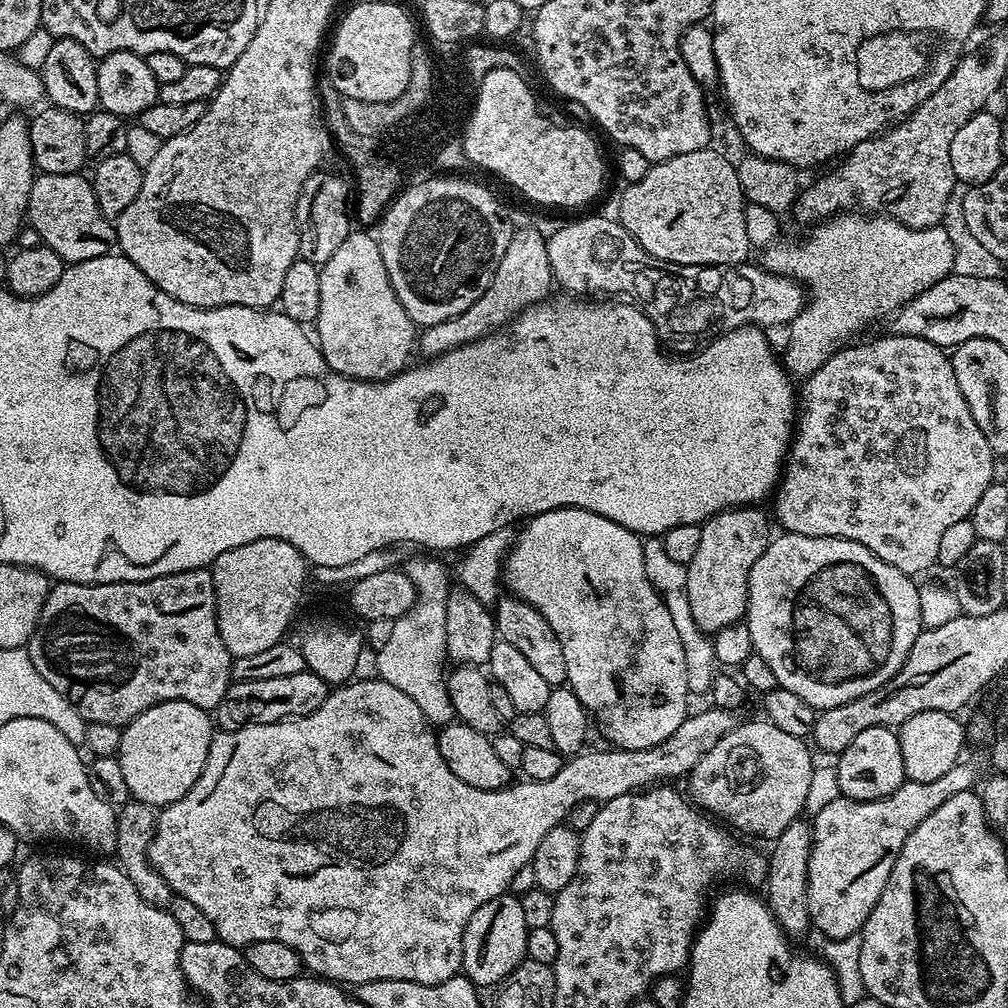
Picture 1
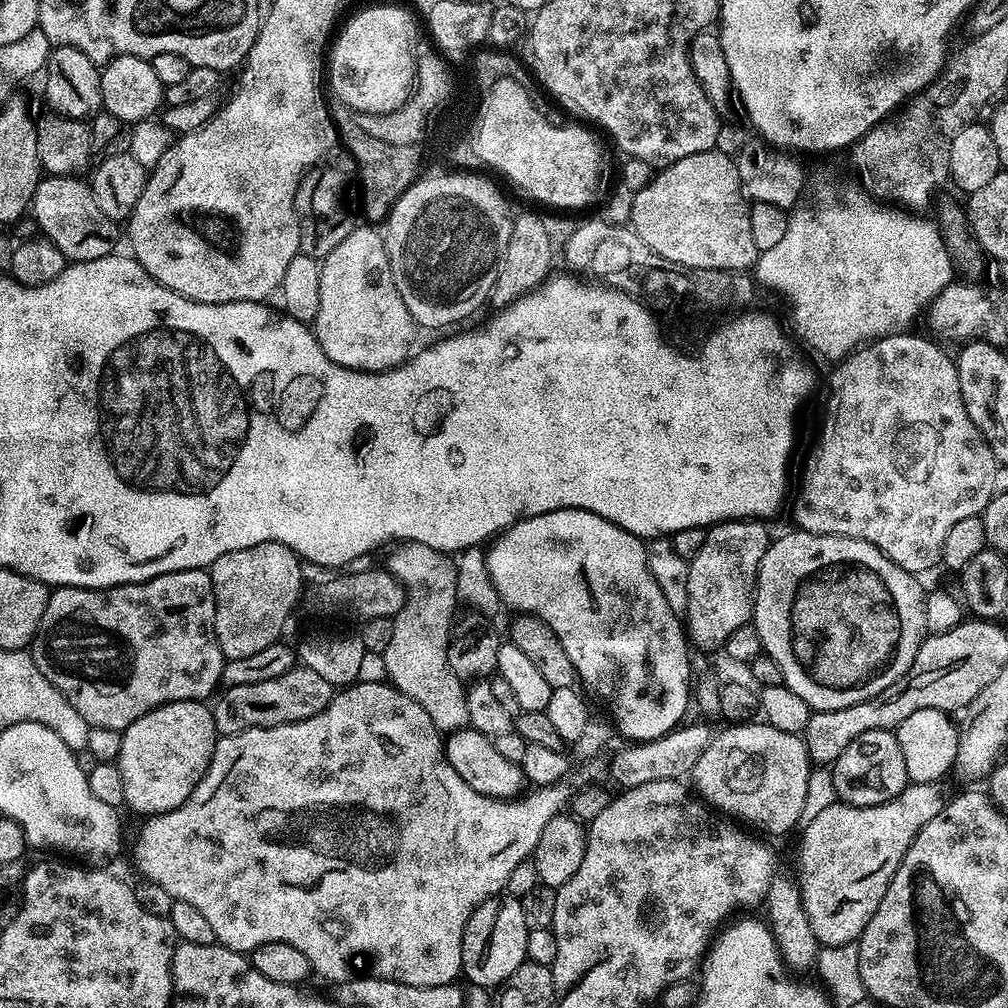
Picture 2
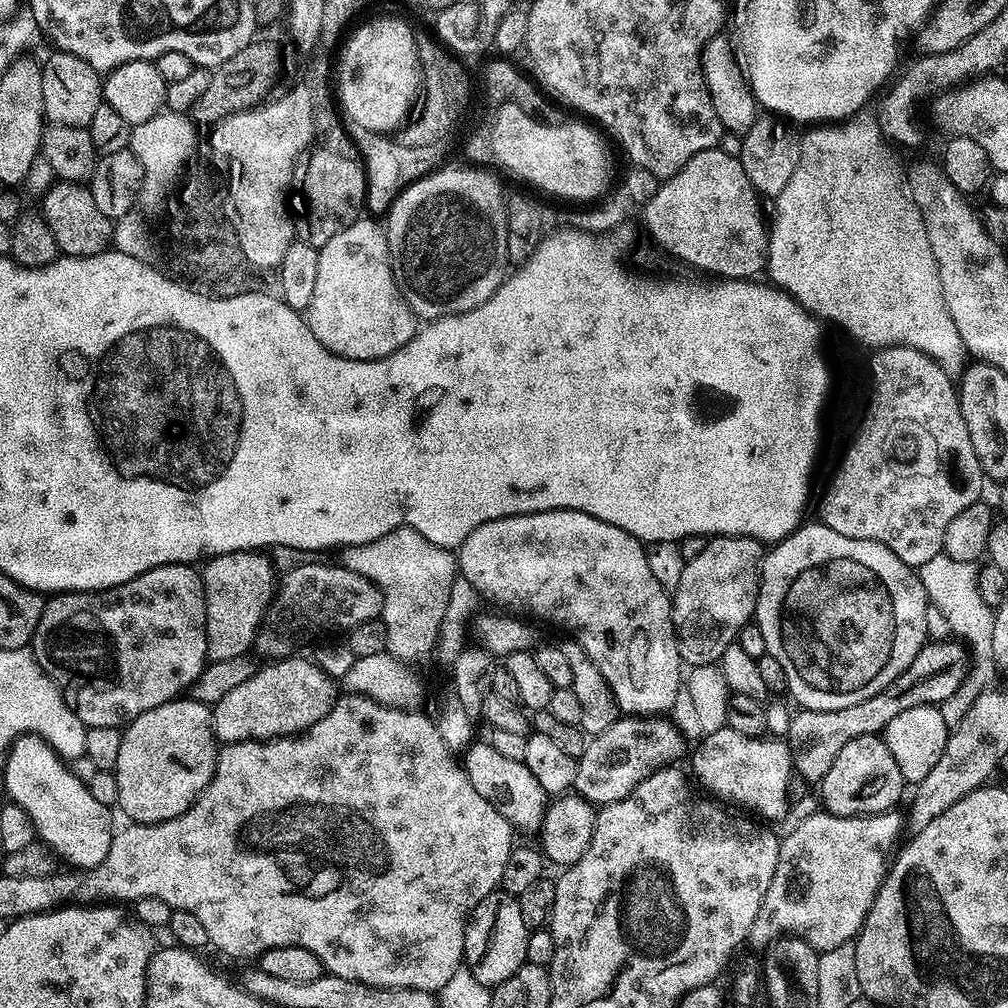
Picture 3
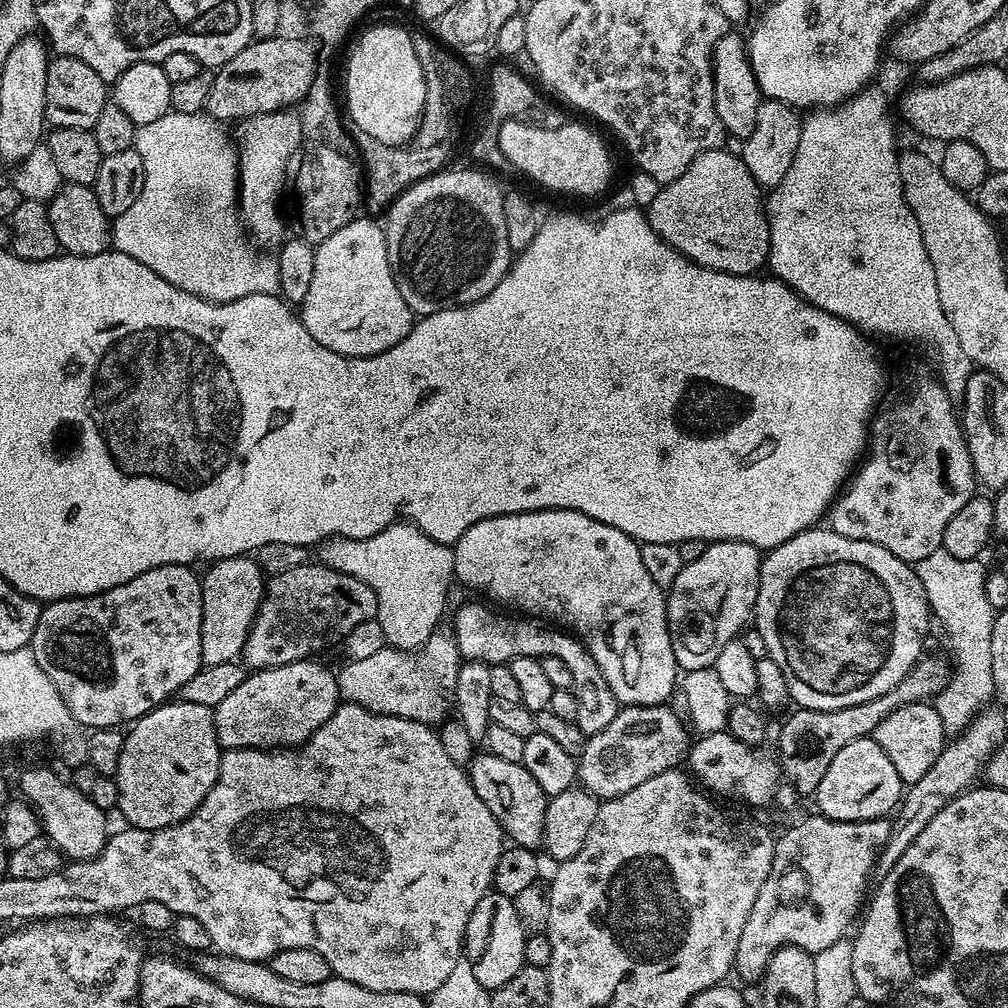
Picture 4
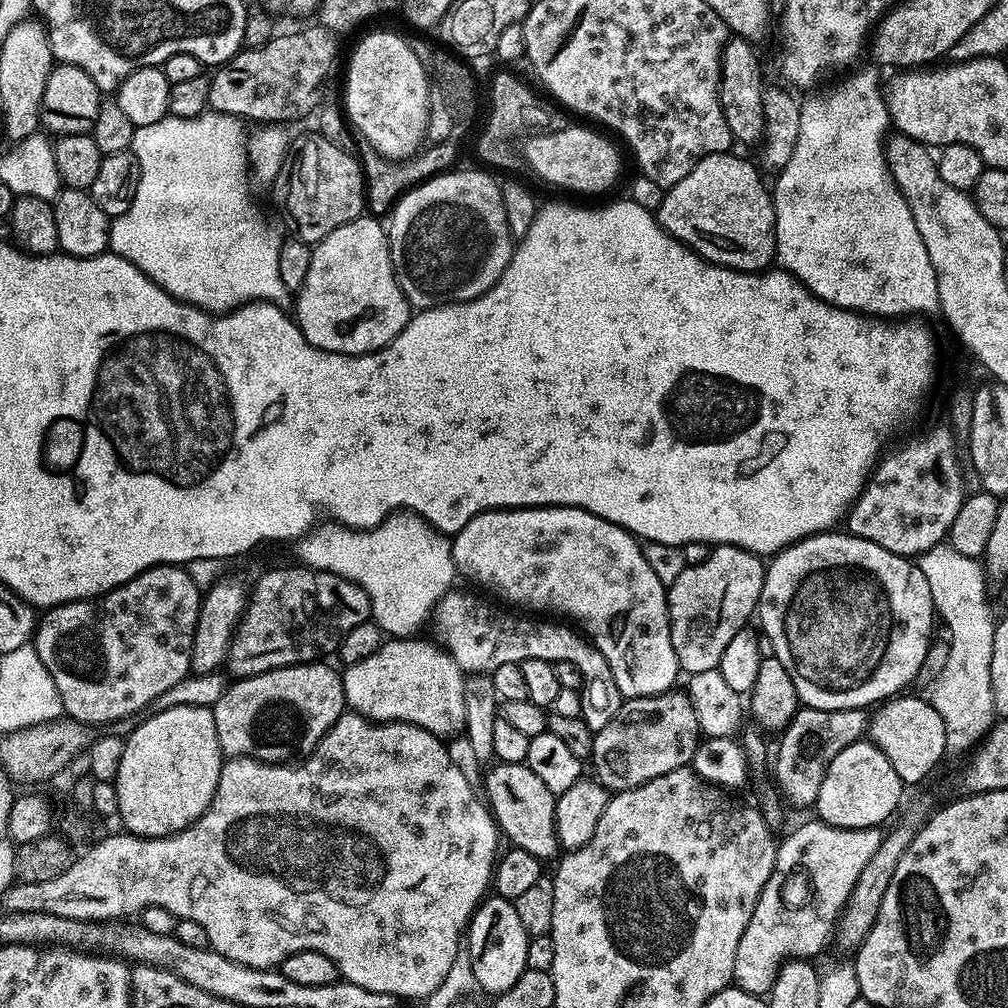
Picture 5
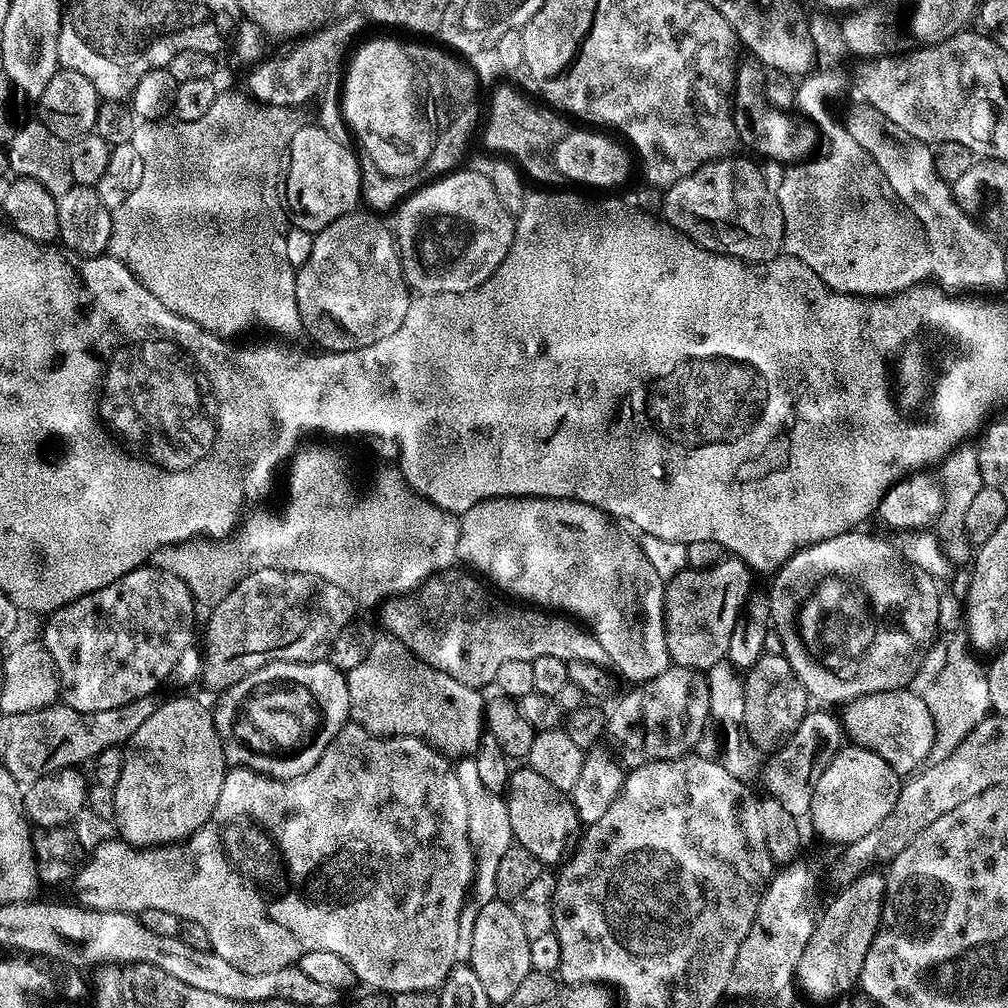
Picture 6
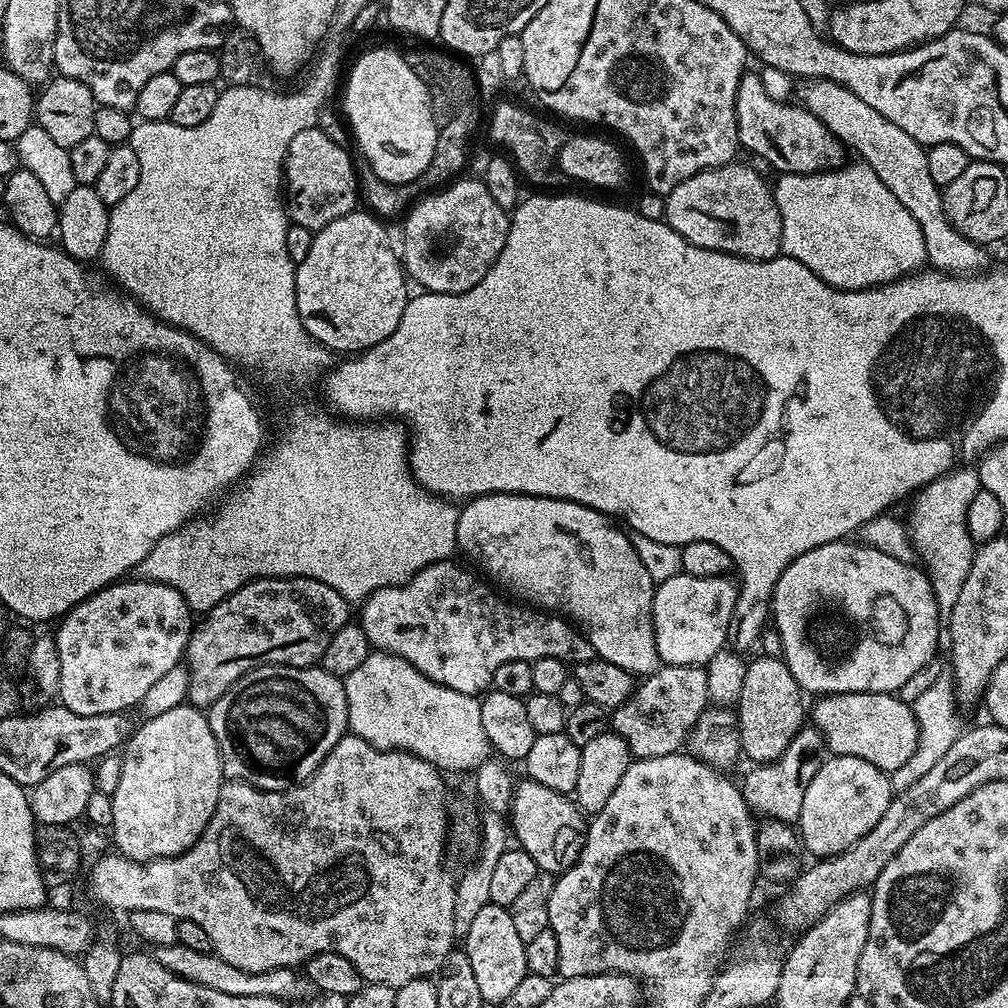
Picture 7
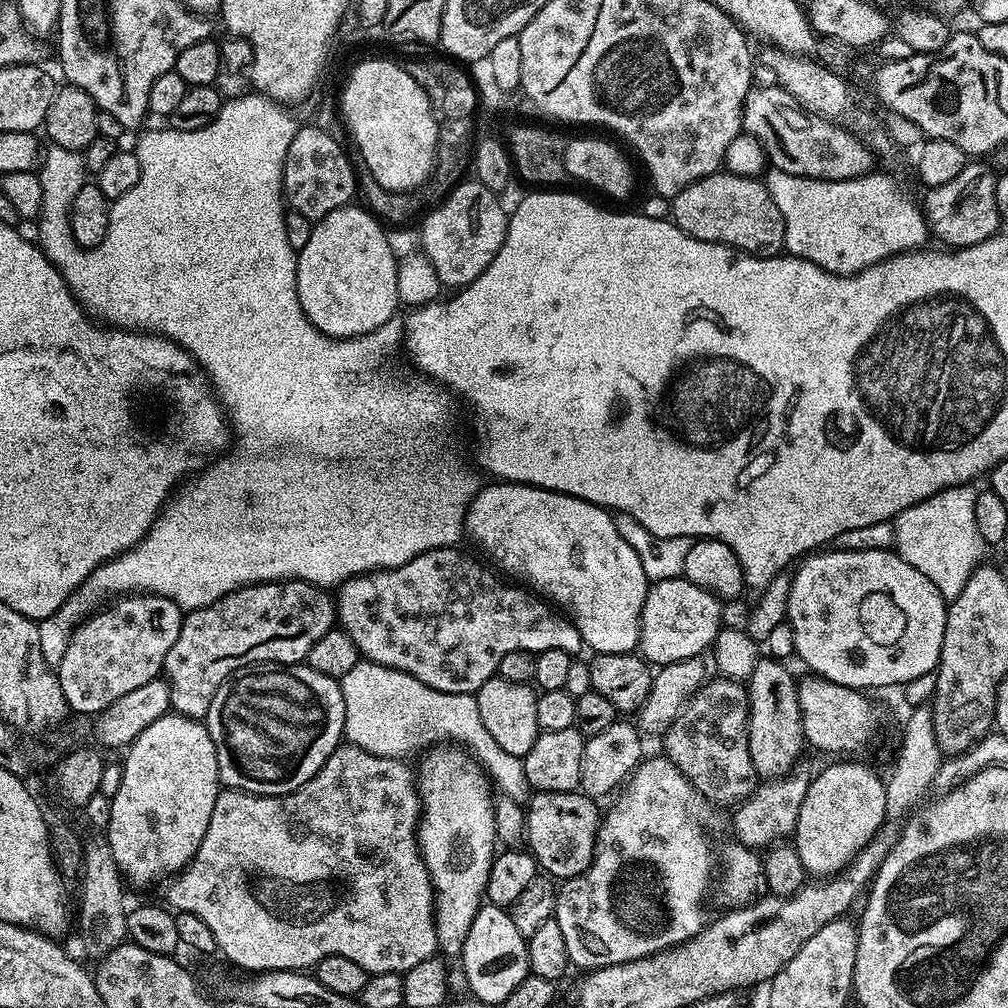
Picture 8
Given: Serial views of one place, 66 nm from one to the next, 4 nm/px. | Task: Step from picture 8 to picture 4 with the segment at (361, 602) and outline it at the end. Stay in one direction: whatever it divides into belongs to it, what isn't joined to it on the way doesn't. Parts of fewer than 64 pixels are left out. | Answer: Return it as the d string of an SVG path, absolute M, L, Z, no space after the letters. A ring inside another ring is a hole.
M484 604L462 605L457 610L456 617L450 620L457 650L461 657L465 661L480 661L489 666L508 664L519 656L562 658L562 662L566 662L566 666L570 666L573 685L578 686L582 710L575 718L576 725L581 728L585 737L598 734L598 730L606 730L606 726L610 726L610 722L614 722L622 705L617 700L614 690L610 690L610 682L606 680L606 674L602 672L598 662L588 653L588 649L584 647L583 643L575 635L569 634L559 627L545 626L535 619L521 618L516 614L508 615L512 616L503 616L500 612L492 613Z

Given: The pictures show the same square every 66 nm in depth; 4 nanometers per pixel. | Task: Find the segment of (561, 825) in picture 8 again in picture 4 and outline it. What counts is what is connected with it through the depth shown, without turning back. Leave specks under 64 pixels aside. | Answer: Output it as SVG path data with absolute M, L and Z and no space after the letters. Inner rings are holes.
M484 750L482 754L473 755L466 771L471 779L474 790L482 802L494 814L494 818L504 829L507 839L513 845L522 848L539 849L546 840L546 810L549 797L545 796L542 786L534 782L530 770L526 770L521 762L505 762L503 758L493 756Z

